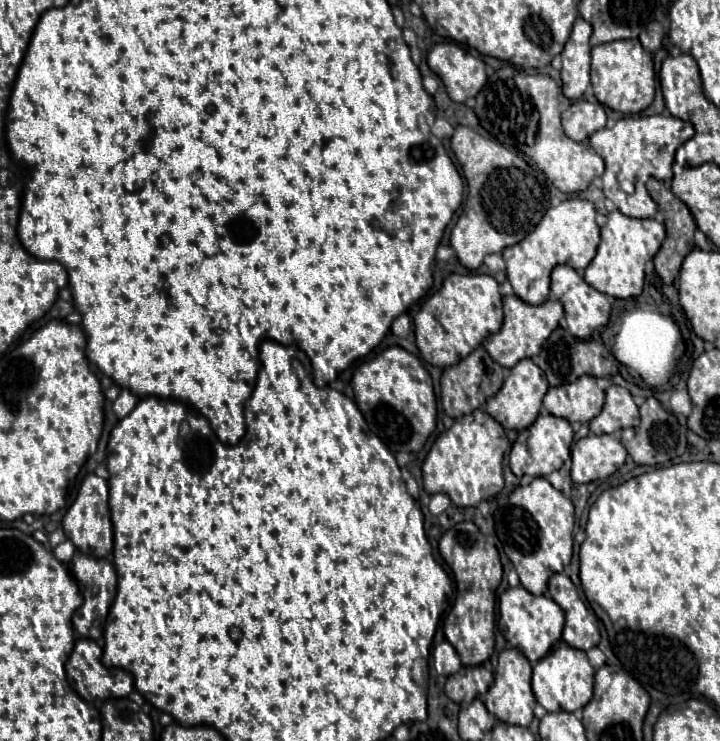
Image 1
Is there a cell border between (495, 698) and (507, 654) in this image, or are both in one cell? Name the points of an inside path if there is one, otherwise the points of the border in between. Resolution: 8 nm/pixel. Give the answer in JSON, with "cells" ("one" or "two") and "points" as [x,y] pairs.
{"cells":"one","points":[[500,676]]}

